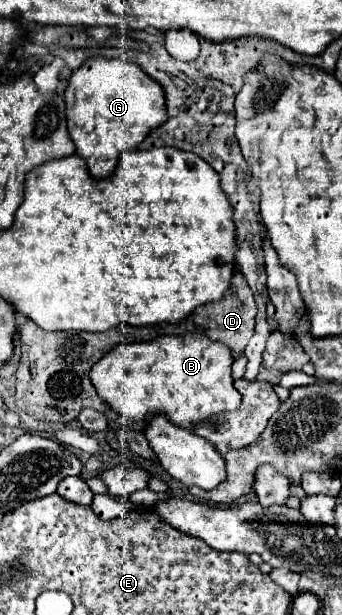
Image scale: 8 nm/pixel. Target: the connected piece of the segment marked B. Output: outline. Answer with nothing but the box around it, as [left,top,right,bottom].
[90,333,242,431]

